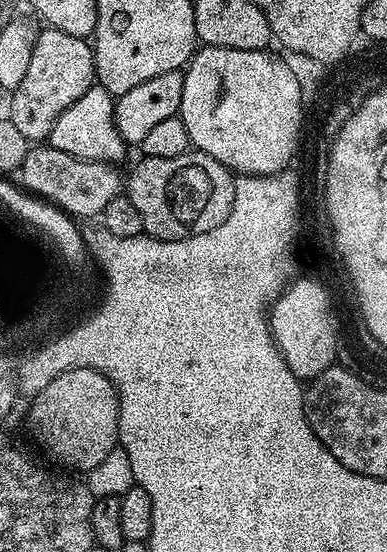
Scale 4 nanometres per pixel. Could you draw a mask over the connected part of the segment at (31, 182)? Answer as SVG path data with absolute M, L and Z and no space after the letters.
M32 146L18 170L18 180L28 192L55 204L73 218L99 217L107 204L121 195L122 176L116 171L113 165L79 160L77 156L62 154L62 150L51 146Z

